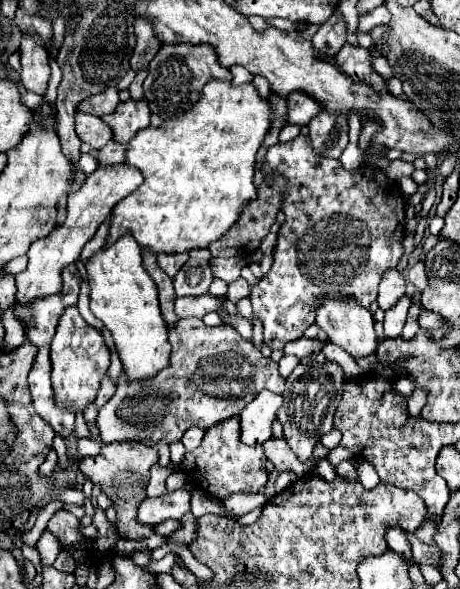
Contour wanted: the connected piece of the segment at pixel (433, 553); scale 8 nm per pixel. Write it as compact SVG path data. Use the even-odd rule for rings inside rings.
M406 531L406 537L408 537L410 545L412 545L412 557L414 557L416 565L434 565L434 567L438 567L438 563L440 563L440 555L438 553L440 551L436 547L420 543L418 537L414 533L410 533L410 531Z

